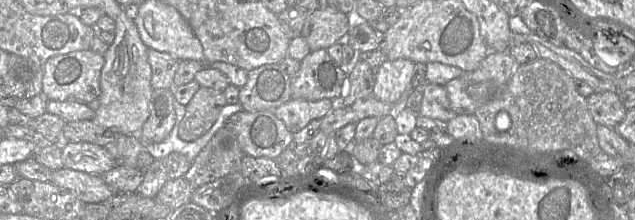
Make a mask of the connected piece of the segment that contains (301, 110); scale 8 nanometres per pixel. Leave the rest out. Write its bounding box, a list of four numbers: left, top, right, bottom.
[267,98,338,133]

